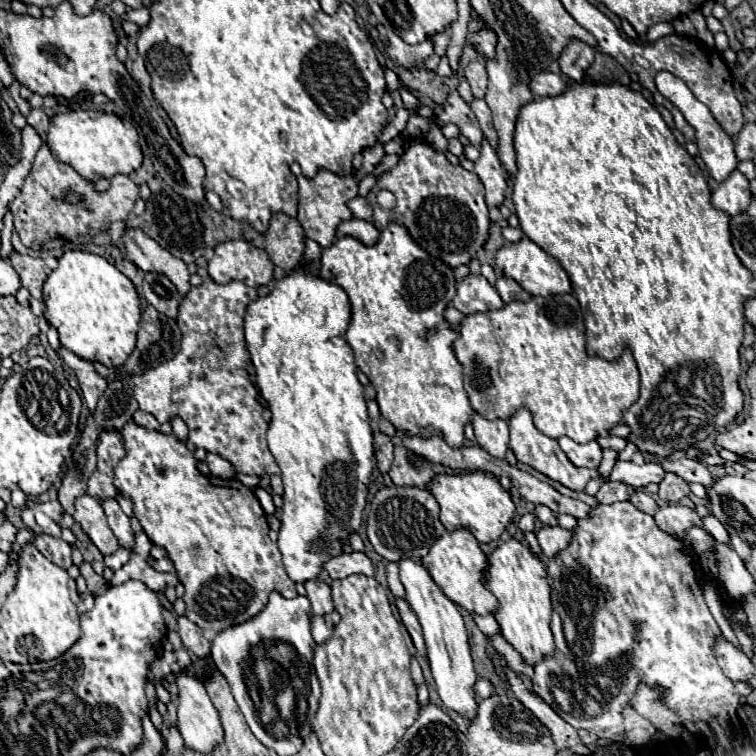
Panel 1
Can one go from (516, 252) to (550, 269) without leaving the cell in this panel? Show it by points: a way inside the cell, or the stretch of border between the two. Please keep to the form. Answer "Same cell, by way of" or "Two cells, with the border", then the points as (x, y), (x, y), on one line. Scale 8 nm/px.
Same cell, by way of (536, 252)

